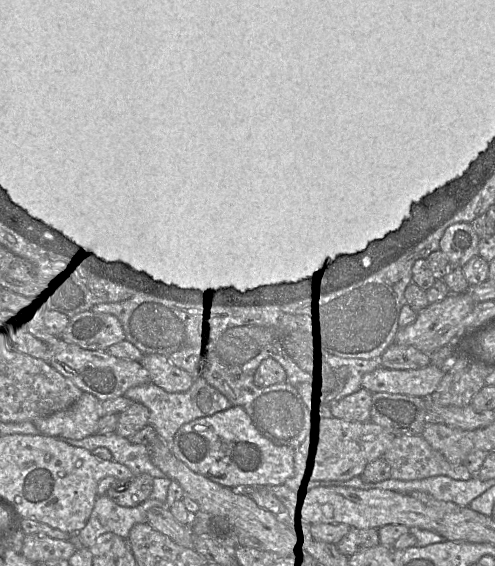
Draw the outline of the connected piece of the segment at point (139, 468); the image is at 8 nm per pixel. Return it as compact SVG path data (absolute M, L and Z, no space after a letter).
M116 432L109 434L93 434L80 440L64 439L69 444L93 451L97 447L107 448L112 459L128 467L134 475L148 474L153 480L166 476L152 461L148 446L133 444L129 438L122 437Z

